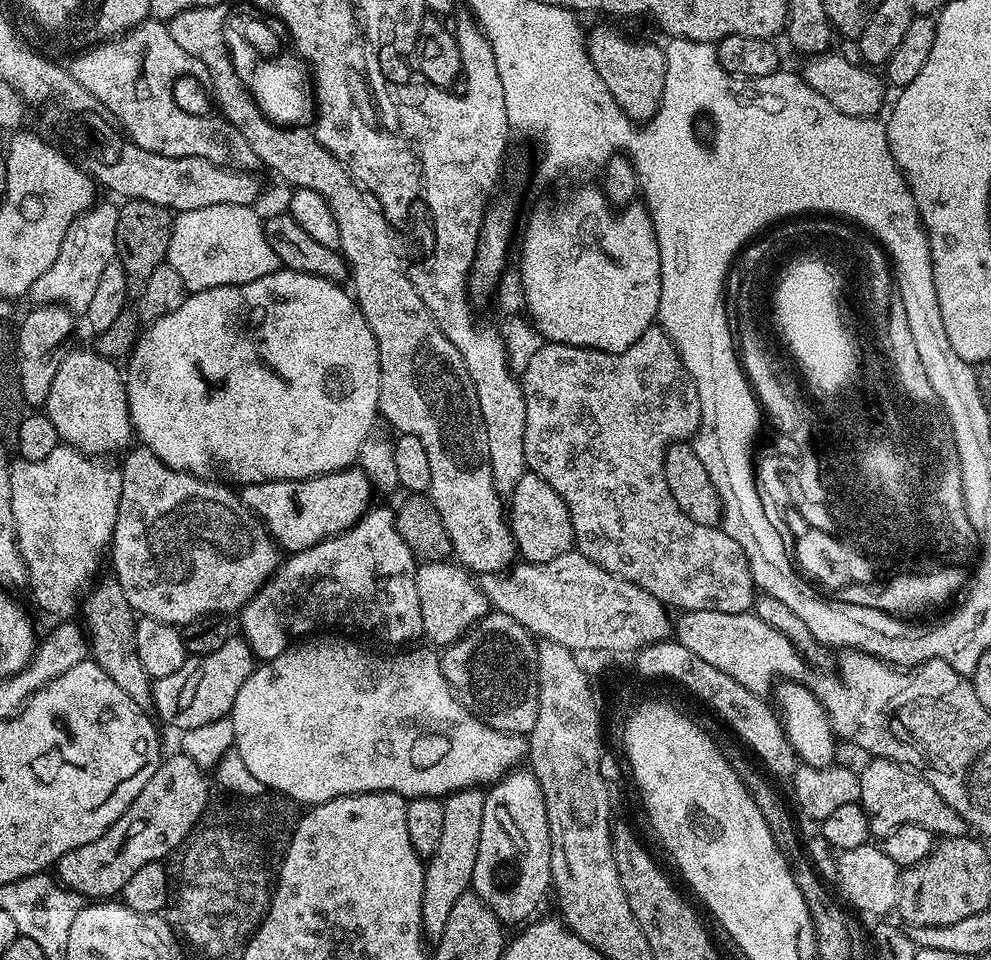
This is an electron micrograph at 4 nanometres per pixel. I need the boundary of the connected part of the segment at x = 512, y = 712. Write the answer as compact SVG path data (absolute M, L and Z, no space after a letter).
M489 611L460 640L447 645L440 669L452 692L479 720L499 732L515 736L531 733L538 722L537 641L510 614Z

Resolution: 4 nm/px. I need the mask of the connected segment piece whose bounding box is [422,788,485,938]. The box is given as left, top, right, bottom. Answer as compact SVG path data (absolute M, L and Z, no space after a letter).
M480 788L453 792L444 800L446 814L442 818L442 835L434 854L427 857L424 866L422 890L422 926L425 937L438 938L446 930L446 921L454 902L472 887L474 862L478 855L478 838L482 829L485 793Z

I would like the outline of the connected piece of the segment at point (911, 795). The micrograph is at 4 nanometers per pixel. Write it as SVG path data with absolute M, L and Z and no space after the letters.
M873 758L859 778L858 803L868 816L868 831L873 837L889 836L907 824L922 826L940 838L960 838L969 831L968 824L945 802L942 794L938 794L938 790L934 790L934 786L930 786L930 782L926 782L919 772L905 765Z

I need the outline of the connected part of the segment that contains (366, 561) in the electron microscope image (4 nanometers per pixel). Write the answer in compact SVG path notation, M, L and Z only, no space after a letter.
M369 507L355 526L340 535L318 542L313 548L291 553L272 573L272 578L240 609L239 631L252 647L252 655L257 661L278 658L278 654L292 647L294 642L311 637L321 630L357 628L358 631L365 632L368 636L377 636L388 644L400 644L396 646L408 646L416 642L411 640L421 639L424 627L416 585L418 561L412 555L410 546L406 546L402 534L398 534L395 511L391 507L376 507Z

